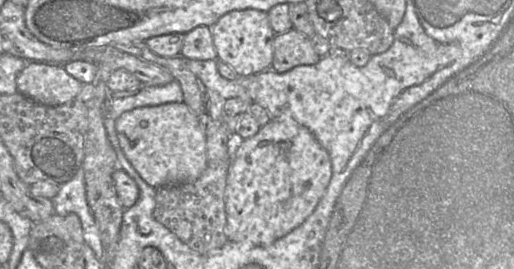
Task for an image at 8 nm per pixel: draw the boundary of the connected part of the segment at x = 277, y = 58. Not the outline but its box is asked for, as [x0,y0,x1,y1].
[270,28,320,73]

